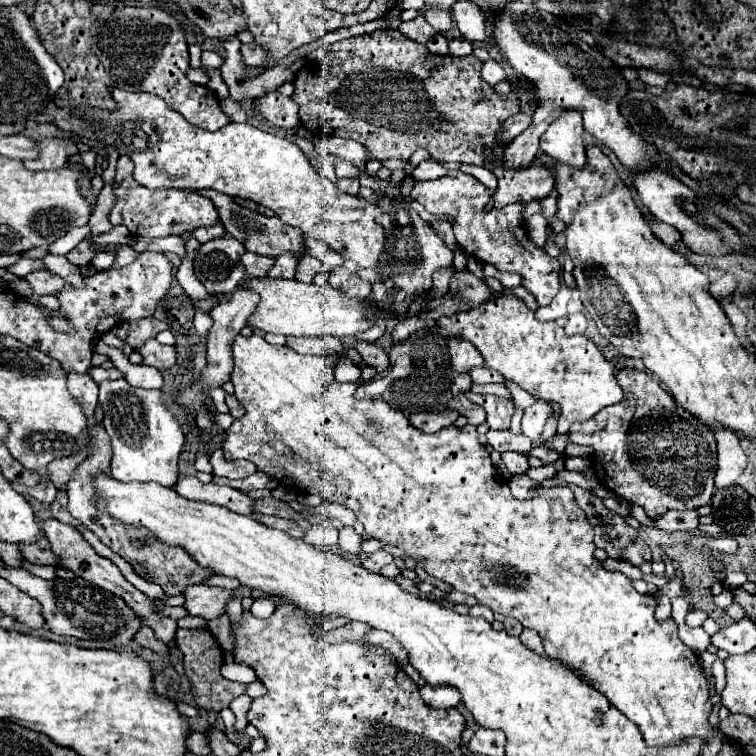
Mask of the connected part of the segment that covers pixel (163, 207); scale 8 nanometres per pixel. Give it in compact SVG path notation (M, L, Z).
M119 157L117 163L117 203L109 213L109 221L113 225L125 225L131 235L141 237L165 237L165 235L181 235L185 231L193 231L197 227L207 227L219 221L219 215L213 203L207 197L201 197L195 191L181 189L147 189L133 179L133 161L129 157Z

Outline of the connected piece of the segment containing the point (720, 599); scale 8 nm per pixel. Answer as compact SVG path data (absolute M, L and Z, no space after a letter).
M724 585L723 591L719 595L714 596L714 603L722 609L733 604L734 595L732 590L731 587L725 587Z

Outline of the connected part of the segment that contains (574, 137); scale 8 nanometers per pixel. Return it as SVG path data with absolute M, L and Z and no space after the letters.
M565 111L541 137L541 151L575 169L585 167L585 143L581 113Z

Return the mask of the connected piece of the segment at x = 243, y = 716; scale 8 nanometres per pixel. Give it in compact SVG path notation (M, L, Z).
M239 695L237 699L231 701L229 707L233 709L233 713L235 713L235 717L237 717L237 721L235 721L235 731L245 729L245 727L247 727L247 711L249 711L249 707L251 707L251 697Z

